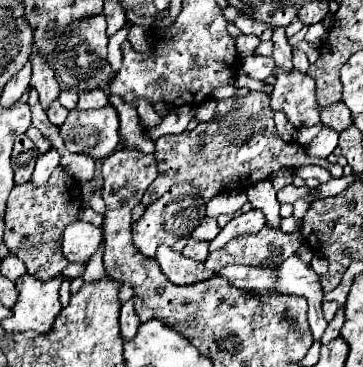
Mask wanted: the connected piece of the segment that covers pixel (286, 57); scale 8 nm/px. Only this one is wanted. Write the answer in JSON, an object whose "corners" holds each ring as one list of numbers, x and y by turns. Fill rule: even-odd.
{"corners":[[274,27,274,61,278,67,292,67,292,45,288,43,288,37,284,33,284,27]]}

